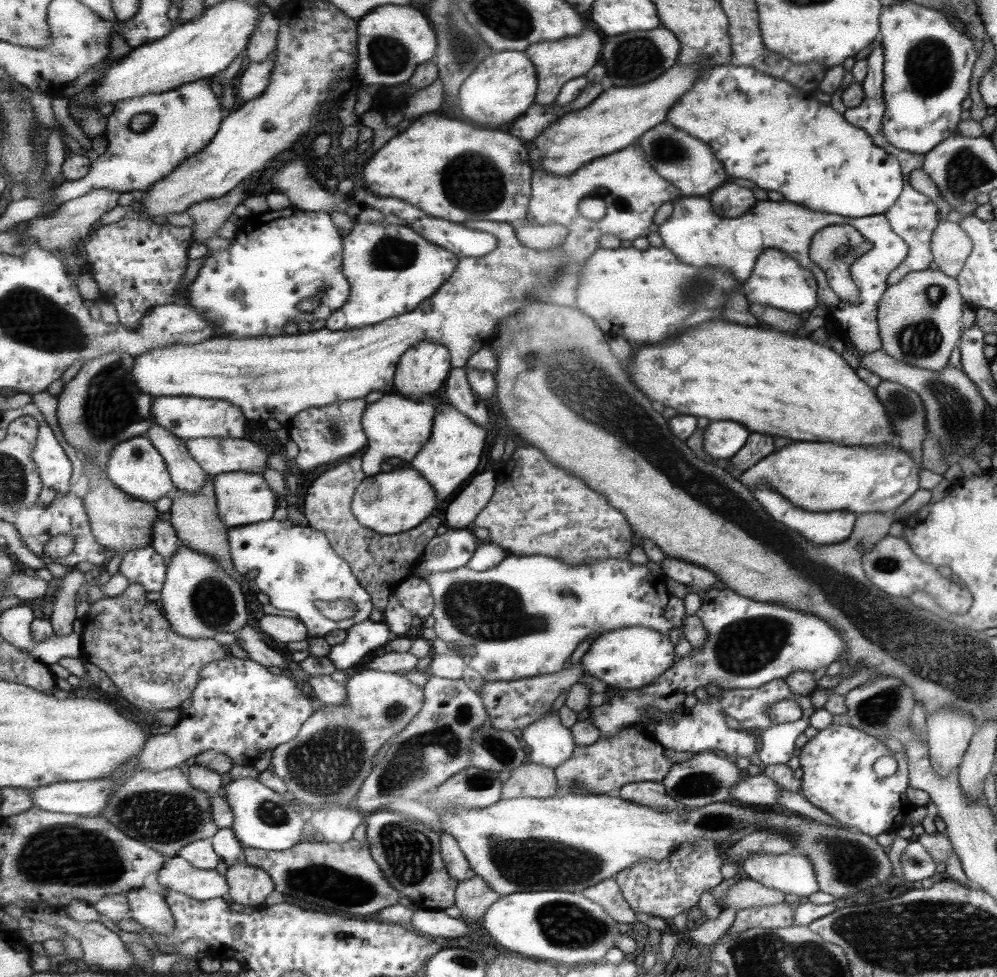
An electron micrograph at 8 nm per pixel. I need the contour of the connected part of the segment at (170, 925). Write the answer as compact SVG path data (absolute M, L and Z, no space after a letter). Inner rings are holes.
M143 887L130 890L128 900L131 917L148 931L172 934L178 926L166 899L161 894Z

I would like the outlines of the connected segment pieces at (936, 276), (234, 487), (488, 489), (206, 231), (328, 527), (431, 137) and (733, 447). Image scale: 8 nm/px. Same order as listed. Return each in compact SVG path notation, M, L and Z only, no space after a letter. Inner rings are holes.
M928 269L911 272L897 284L887 286L876 310L880 349L886 352L887 356L914 367L941 371L947 366L951 350L955 348L957 338L962 336L961 324L957 322L961 318L961 292L957 292L957 284L955 279L945 276L940 271Z
M228 472L214 478L218 509L225 524L229 527L247 527L255 522L273 519L277 510L277 493L269 488L263 475L252 472Z
M493 472L477 474L455 495L445 508L446 529L471 528L479 511L493 498Z
M241 184L234 191L230 191L229 195L222 196L222 199L191 204L187 213L195 223L195 242L202 244L202 240L213 238L217 234L217 229L233 214L233 210L239 205L244 205L247 199L245 194L247 190Z
M352 457L349 462L331 468L311 484L304 503L304 516L309 520L309 526L326 532L330 537L334 551L348 561L350 571L369 593L373 605L382 614L387 604L387 596L396 590L403 579L413 575L426 544L435 536L435 528L441 520L430 516L417 527L398 535L384 535L359 524L349 508L353 494L365 478L361 470L362 459L359 458L361 457Z
M425 113L424 115L418 116L417 119L409 125L404 131L397 133L393 136L383 148L379 148L377 152L373 152L372 158L365 164L363 168L363 178L365 184L367 184L367 190L370 193L377 194L377 196L383 198L395 198L399 196L399 200L407 202L409 205L413 205L414 208L421 209L423 213L429 217L438 217L440 220L447 220L455 223L467 224L465 220L478 220L479 222L492 221L493 223L507 223L515 229L515 233L518 240L523 244L523 248L534 249L534 250L551 250L556 246L559 246L568 235L568 228L561 226L560 224L549 223L549 224L535 224L530 223L526 219L527 208L530 204L530 184L532 176L534 174L533 169L530 167L529 157L527 156L526 146L521 140L515 136L511 136L511 133L496 130L477 130L467 126L466 122L457 122L457 120L447 120L447 118L439 118L439 116L433 116L433 113Z
M719 420L709 422L709 426L702 431L703 452L715 460L729 460L747 442L747 430L741 424Z

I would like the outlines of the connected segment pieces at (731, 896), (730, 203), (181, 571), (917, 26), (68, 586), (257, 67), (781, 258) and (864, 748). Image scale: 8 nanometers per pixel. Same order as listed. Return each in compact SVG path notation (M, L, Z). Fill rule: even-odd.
M741 879L730 885L719 900L723 901L720 911L735 908L737 911L751 907L771 906L784 902L783 892L767 888L751 879Z
M725 184L723 188L718 188L710 194L715 215L721 217L745 215L755 204L753 194L747 188L739 188L735 184Z
M181 544L171 564L160 605L171 622L171 629L191 639L213 639L221 632L237 634L247 627L249 606L241 583L235 580L214 557Z
M911 2L883 8L879 34L884 52L883 136L894 149L925 155L939 142L957 133L959 104L968 96L971 68L977 58L971 38L958 25L949 24L939 9Z
M73 568L64 576L56 595L54 610L50 619L55 628L55 635L61 637L73 633L73 622L77 619L77 590L85 582L84 572Z
M276 52L262 62L250 63L246 70L241 74L240 85L237 88L238 97L245 103L258 99L265 94L266 86L270 83L270 74L274 71L278 56Z
M767 248L758 255L758 260L752 269L750 278L741 283L743 288L741 293L745 294L744 297L749 303L767 304L768 307L797 315L801 312L811 312L817 306L814 274L807 272L794 257L787 256L779 249Z
M831 723L818 730L796 755L802 772L799 793L839 824L872 837L881 832L899 832L899 828L907 824L907 814L915 806L905 796L905 790L910 786L906 755L891 752L874 736L839 723ZM879 756L893 756L897 760L897 770L893 776L883 778L873 772L873 763Z

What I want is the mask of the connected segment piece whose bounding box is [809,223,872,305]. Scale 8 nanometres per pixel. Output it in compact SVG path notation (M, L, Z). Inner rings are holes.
M851 223L842 225L826 226L821 231L817 231L810 242L809 257L816 265L820 265L826 274L826 282L833 289L834 293L850 305L861 303L857 287L851 280L849 267L862 254L872 249L872 244L866 238L863 238L855 226ZM841 246L846 246L844 254L836 254L836 250Z

